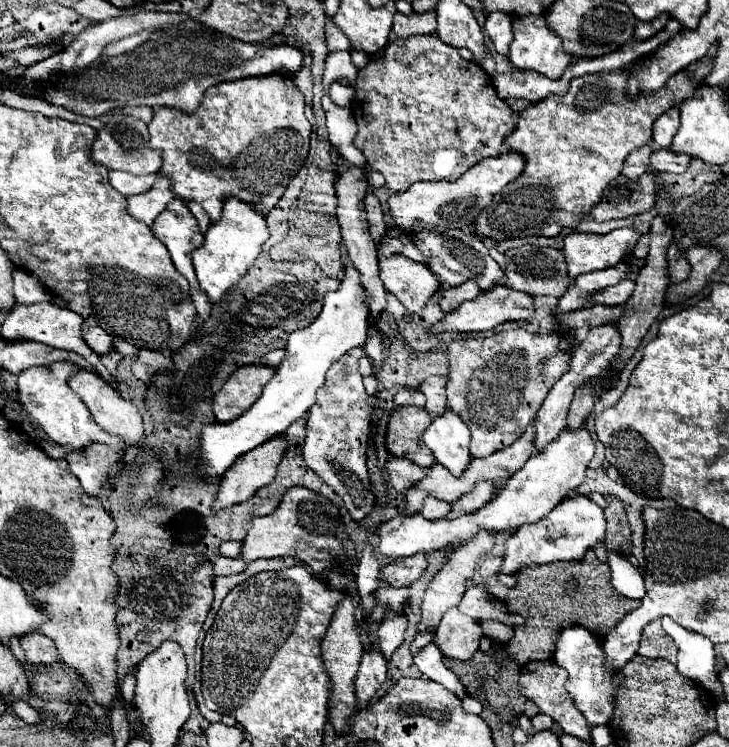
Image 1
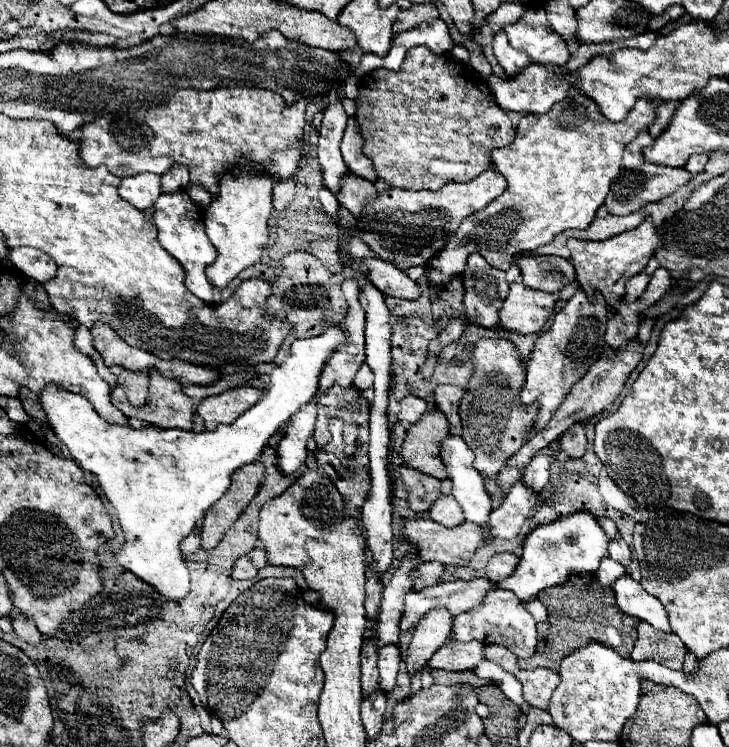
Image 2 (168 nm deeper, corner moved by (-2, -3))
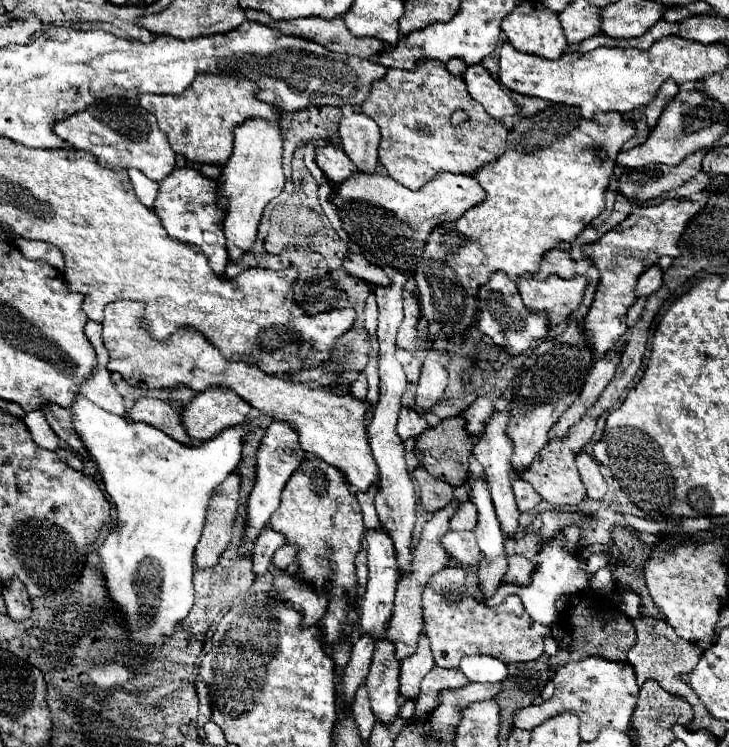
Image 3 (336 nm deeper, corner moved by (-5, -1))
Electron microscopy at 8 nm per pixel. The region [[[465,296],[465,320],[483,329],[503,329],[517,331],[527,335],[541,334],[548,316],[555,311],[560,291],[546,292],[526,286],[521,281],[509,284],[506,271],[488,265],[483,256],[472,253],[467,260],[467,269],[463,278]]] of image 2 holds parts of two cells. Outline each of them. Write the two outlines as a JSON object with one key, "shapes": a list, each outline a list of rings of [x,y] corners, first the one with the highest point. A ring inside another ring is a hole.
{"shapes":[[[[472,253],[463,278],[465,320],[483,329],[499,329],[499,311],[509,294],[506,271],[488,265],[483,256]]],[[[512,282],[509,294],[499,311],[499,329],[517,331],[527,335],[541,334],[548,316],[555,311],[560,291],[546,292]]]]}

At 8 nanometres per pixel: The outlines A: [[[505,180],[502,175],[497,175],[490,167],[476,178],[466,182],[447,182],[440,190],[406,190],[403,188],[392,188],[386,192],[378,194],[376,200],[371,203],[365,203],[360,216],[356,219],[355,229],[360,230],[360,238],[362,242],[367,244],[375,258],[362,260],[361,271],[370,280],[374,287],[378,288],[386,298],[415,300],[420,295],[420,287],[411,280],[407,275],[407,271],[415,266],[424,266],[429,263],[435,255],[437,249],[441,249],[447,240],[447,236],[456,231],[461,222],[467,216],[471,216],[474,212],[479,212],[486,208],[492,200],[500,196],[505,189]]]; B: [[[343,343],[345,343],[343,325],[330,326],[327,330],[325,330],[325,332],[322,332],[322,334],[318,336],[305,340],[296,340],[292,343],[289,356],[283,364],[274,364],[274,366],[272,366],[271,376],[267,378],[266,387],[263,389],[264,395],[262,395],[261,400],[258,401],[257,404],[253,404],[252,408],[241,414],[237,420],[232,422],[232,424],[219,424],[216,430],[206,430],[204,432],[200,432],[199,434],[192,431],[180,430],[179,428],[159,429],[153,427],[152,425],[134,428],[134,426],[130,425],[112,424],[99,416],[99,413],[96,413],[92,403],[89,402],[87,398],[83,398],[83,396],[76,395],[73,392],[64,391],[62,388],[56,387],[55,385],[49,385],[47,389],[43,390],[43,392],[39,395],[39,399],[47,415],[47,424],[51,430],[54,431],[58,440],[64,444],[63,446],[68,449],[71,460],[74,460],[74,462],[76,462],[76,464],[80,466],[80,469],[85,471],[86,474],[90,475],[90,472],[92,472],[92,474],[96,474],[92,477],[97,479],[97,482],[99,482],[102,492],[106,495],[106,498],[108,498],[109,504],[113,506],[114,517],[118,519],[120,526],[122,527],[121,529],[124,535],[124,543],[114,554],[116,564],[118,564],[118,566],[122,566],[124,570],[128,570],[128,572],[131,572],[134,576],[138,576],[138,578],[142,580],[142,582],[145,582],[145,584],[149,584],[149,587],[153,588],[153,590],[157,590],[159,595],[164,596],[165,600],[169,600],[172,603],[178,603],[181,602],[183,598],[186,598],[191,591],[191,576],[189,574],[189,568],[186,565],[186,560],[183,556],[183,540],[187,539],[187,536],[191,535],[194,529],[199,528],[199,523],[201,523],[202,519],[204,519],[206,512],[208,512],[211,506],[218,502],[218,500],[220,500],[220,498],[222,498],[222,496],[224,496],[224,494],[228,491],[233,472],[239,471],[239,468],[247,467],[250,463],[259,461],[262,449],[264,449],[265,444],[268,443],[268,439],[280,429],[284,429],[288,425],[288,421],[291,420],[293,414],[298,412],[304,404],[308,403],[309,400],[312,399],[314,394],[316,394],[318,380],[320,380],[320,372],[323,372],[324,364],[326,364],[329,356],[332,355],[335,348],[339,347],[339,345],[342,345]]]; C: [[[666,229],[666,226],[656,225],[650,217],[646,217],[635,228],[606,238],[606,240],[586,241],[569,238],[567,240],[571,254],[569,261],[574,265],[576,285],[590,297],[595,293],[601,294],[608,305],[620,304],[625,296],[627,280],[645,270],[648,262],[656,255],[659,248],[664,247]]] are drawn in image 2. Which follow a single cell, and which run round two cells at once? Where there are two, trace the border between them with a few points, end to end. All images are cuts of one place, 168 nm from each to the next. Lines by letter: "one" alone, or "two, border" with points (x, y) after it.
A: two, border (375, 258), (389, 262), (406, 273)
B: one
C: one

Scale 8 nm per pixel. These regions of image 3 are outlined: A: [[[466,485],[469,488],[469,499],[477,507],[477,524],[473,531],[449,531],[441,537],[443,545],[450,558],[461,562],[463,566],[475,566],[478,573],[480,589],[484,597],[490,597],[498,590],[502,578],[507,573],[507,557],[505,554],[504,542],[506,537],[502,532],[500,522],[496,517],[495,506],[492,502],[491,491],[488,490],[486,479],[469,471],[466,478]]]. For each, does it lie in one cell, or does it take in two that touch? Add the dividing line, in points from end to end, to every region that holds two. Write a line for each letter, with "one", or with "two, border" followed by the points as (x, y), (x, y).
A: two, border (473, 531), (481, 552), (481, 558), (476, 566)

